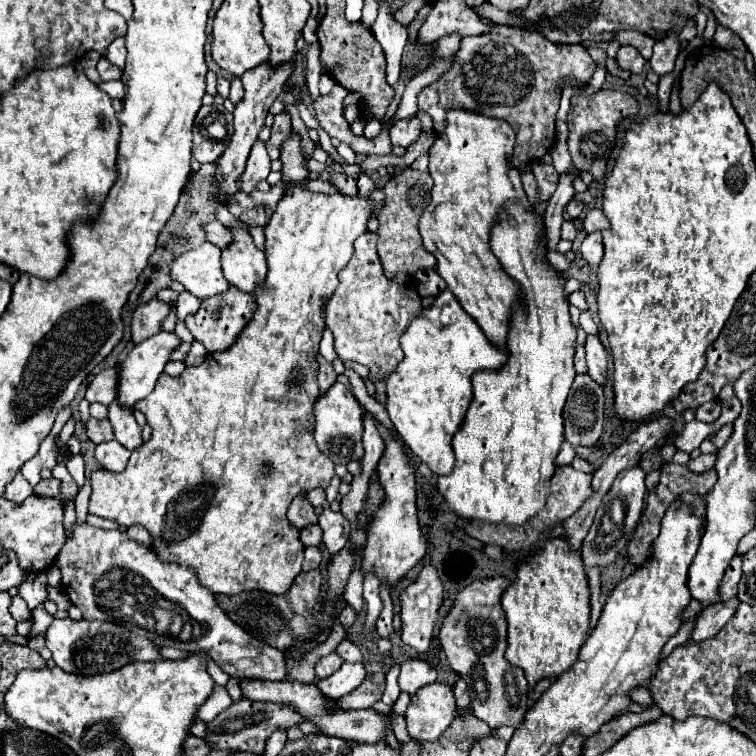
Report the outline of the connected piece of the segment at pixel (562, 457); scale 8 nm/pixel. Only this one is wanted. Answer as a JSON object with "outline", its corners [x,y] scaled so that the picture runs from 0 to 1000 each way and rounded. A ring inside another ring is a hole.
{"outline":[[[746,585],[743,593],[741,593],[741,598],[738,598],[738,603],[735,603],[735,614],[738,614],[738,616],[757,614],[757,606],[759,606],[759,603],[762,603],[762,595],[757,593],[757,587]]]}

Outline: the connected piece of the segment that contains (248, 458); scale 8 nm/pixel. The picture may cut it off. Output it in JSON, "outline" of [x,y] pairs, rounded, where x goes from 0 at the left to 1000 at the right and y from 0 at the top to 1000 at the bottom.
{"outline":[[[386,172],[386,177],[373,188],[370,193],[370,214],[373,214],[373,238],[381,241],[381,251],[376,254],[373,265],[368,267],[360,288],[354,291],[354,296],[349,299],[349,312],[352,312],[352,347],[354,347],[354,362],[349,376],[344,376],[336,384],[336,397],[339,397],[339,410],[333,415],[333,423],[323,431],[323,437],[315,442],[312,452],[296,463],[296,466],[283,466],[283,468],[272,468],[272,476],[265,484],[257,487],[246,487],[235,500],[225,500],[220,495],[214,495],[209,500],[209,508],[204,513],[201,521],[196,521],[190,529],[180,532],[180,542],[185,542],[193,556],[196,563],[201,566],[201,579],[196,585],[190,585],[180,598],[175,598],[169,616],[153,627],[153,624],[143,624],[138,619],[124,622],[119,627],[119,638],[122,638],[122,656],[119,656],[119,672],[116,677],[132,685],[148,685],[153,688],[159,696],[177,696],[185,693],[190,696],[201,712],[204,712],[204,730],[217,738],[217,741],[233,741],[241,746],[249,746],[259,754],[259,762],[265,767],[265,772],[275,780],[280,780],[283,786],[312,786],[312,783],[323,783],[323,780],[349,780],[357,786],[376,786],[381,783],[381,778],[386,775],[389,765],[399,757],[399,741],[402,741],[402,722],[397,717],[397,704],[392,698],[386,698],[381,693],[378,677],[384,672],[384,664],[413,648],[413,646],[434,646],[437,635],[442,632],[442,614],[439,608],[434,608],[434,603],[429,603],[421,593],[418,585],[413,582],[413,529],[421,521],[421,508],[418,508],[418,492],[421,492],[421,479],[418,479],[418,466],[421,466],[421,455],[429,439],[429,413],[426,413],[426,392],[437,394],[444,384],[447,376],[447,360],[455,354],[455,349],[460,349],[460,344],[466,341],[468,333],[468,317],[484,307],[484,294],[487,288],[503,275],[505,270],[505,251],[497,249],[492,254],[489,262],[474,262],[474,259],[459,259],[456,257],[415,257],[405,249],[407,241],[407,212],[410,206],[399,198],[397,193],[397,177]]]}

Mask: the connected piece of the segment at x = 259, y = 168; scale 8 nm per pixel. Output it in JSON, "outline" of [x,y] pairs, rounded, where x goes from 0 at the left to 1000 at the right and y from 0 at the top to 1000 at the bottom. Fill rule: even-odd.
{"outline":[[[339,188],[333,193],[333,201],[328,206],[328,214],[325,214],[325,225],[320,230],[320,246],[317,251],[320,254],[333,254],[339,249],[339,243],[344,238],[352,238],[352,233],[357,230],[357,209],[354,209],[354,201],[349,196],[349,188]]]}

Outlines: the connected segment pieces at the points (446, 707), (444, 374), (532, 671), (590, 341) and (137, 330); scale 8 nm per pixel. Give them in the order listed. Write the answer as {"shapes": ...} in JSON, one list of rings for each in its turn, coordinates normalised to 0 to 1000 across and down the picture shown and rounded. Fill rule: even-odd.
{"shapes":[[[[566,905],[556,910],[537,937],[537,966],[545,979],[577,979],[603,950],[603,923],[590,905]]],[[[595,384],[582,386],[574,394],[577,405],[585,405],[582,423],[569,426],[561,415],[545,423],[540,437],[529,444],[529,458],[534,463],[534,476],[526,487],[508,503],[511,508],[511,542],[513,550],[534,582],[534,587],[561,611],[577,630],[590,630],[601,619],[601,598],[598,598],[598,577],[608,566],[616,540],[624,532],[624,495],[630,489],[656,489],[669,479],[669,468],[656,460],[638,439],[635,431],[614,413],[608,399],[601,394]]],[[[733,712],[690,741],[683,767],[664,786],[664,804],[672,820],[672,876],[688,881],[701,910],[712,899],[749,889],[762,873],[778,839],[780,780],[767,730],[757,728],[749,712]]],[[[778,444],[775,447],[775,479],[778,479],[778,497],[788,503],[788,508],[799,511],[802,508],[802,481],[804,471],[799,458],[794,455],[791,444]]],[[[201,394],[193,402],[180,405],[175,413],[175,452],[185,455],[188,450],[212,439],[212,426],[222,415],[222,402]]]]}

